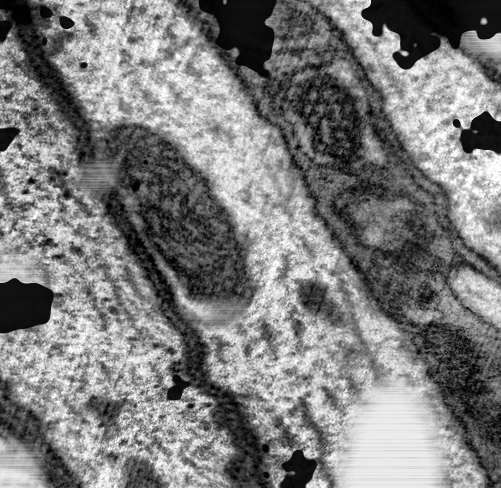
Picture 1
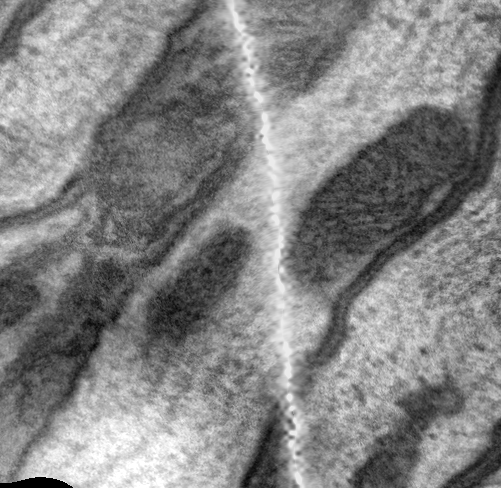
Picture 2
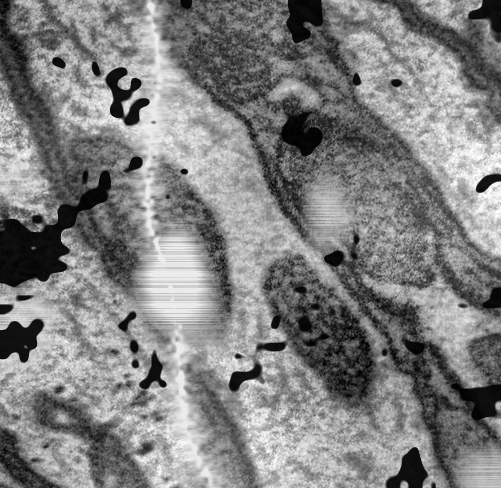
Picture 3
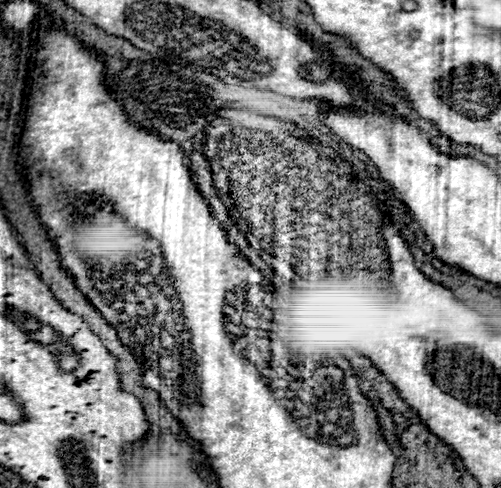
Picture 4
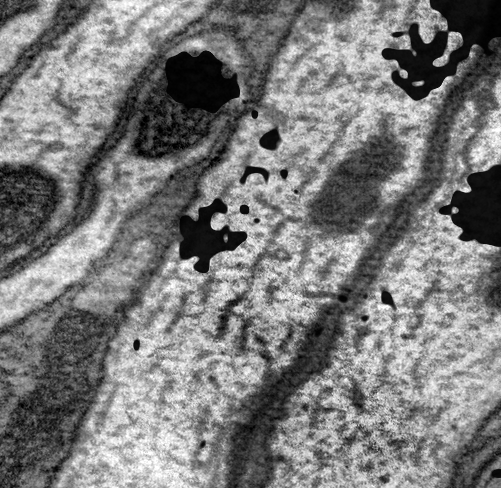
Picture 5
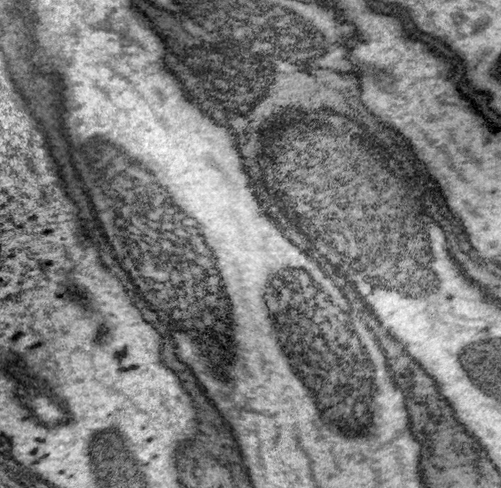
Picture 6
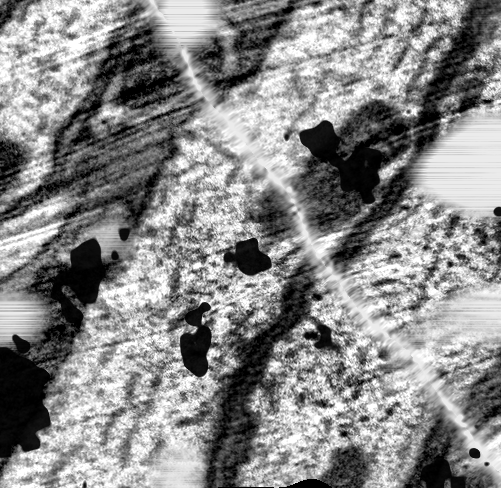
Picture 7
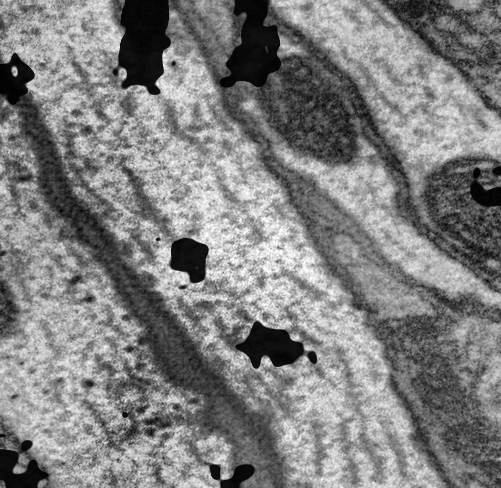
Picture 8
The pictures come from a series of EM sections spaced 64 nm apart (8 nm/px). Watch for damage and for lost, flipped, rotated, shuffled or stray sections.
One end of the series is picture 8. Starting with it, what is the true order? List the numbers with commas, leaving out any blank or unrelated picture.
8, 5, 7, 1, 2, 3, 6, 4

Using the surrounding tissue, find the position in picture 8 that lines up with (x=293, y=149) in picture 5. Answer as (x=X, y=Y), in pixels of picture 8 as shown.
(x=192, y=161)

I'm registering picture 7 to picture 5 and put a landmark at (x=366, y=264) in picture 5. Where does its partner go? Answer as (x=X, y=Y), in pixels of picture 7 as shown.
(x=350, y=236)

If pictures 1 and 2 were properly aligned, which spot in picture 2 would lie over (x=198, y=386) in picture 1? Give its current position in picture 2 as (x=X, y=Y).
(x=329, y=354)

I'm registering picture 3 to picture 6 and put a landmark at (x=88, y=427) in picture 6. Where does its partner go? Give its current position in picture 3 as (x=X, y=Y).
(x=90, y=431)

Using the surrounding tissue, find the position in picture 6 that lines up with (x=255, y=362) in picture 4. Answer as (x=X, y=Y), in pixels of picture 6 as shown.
(x=292, y=355)

